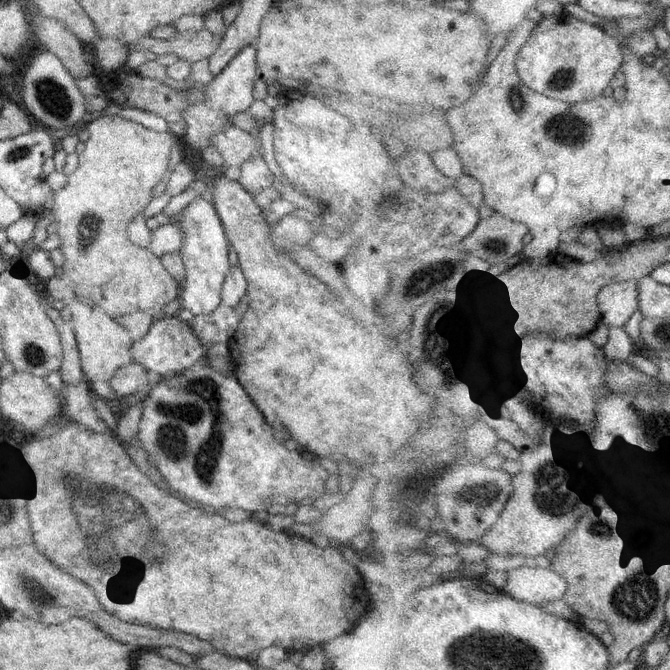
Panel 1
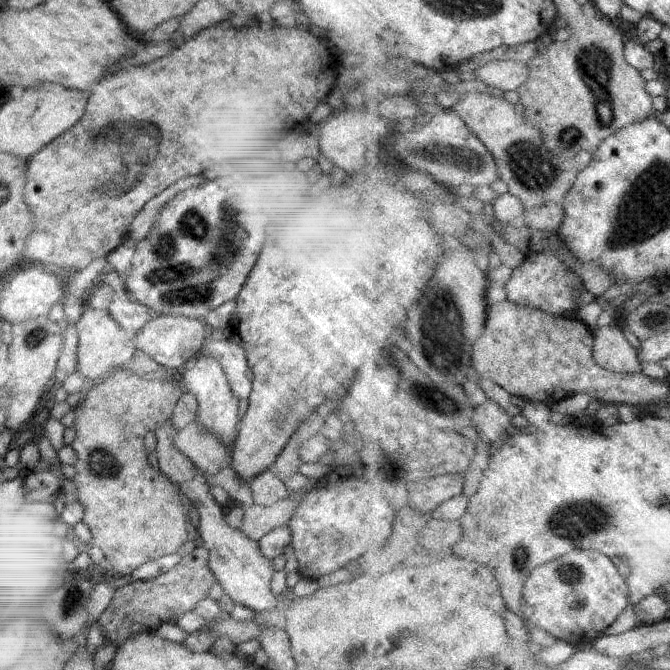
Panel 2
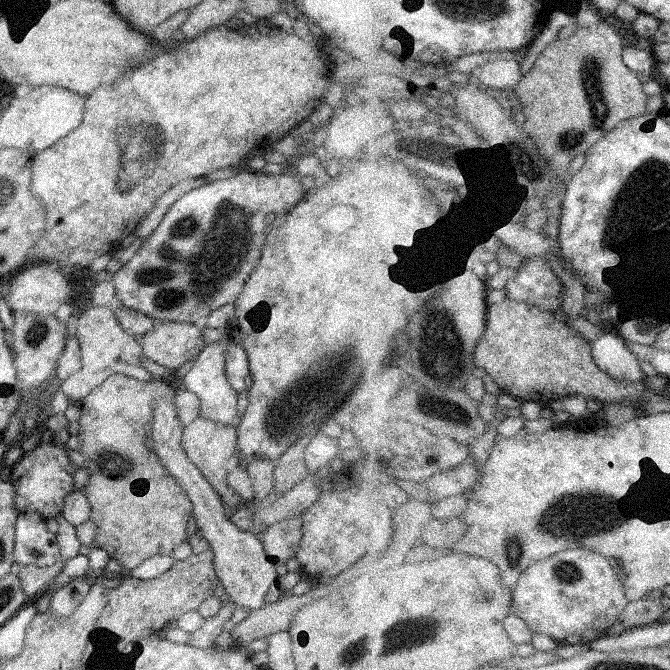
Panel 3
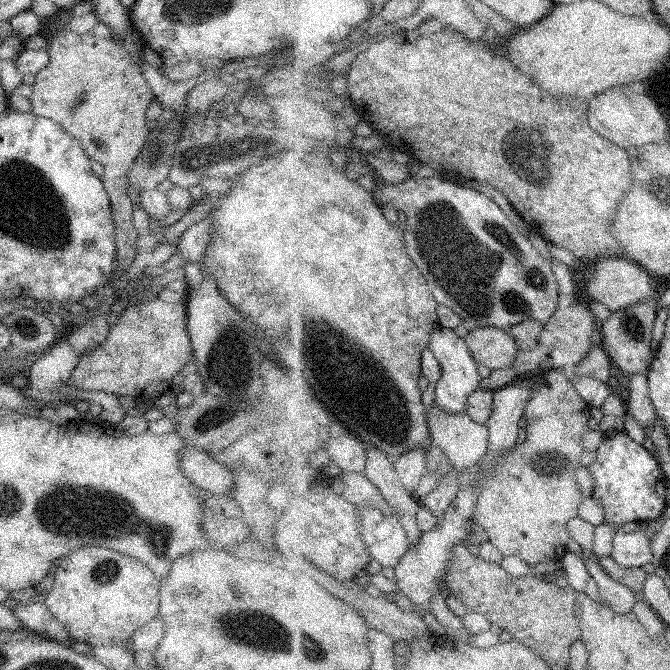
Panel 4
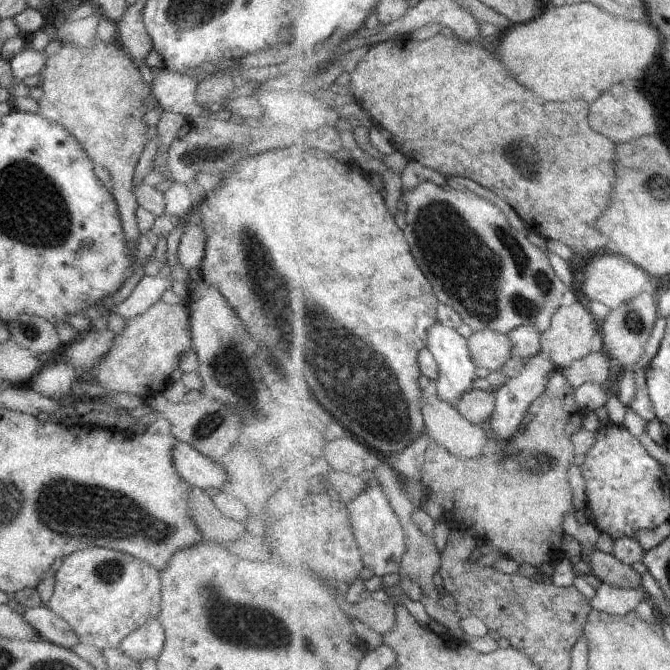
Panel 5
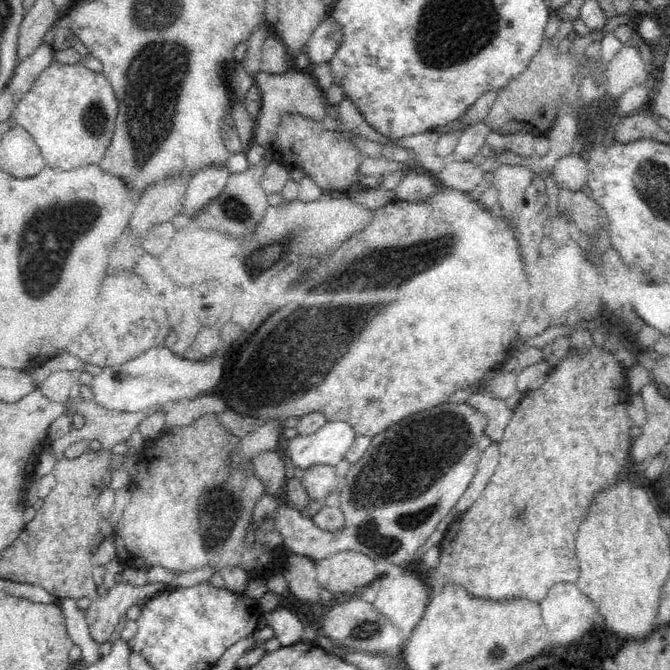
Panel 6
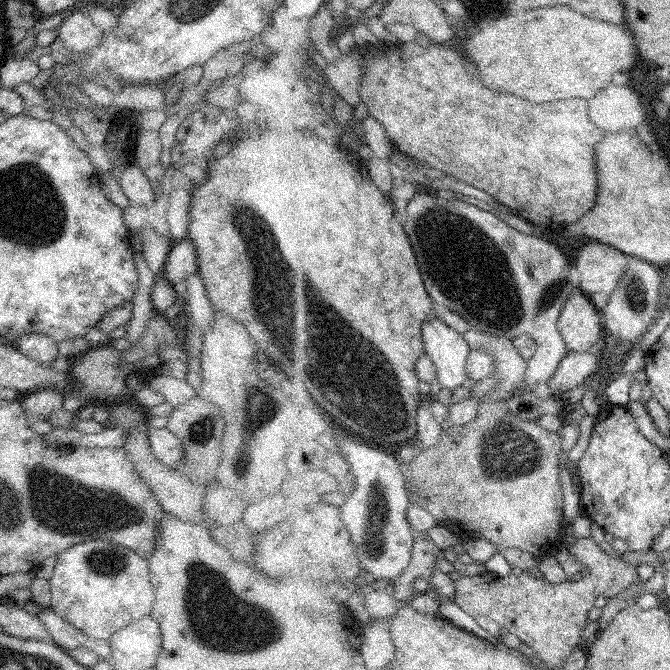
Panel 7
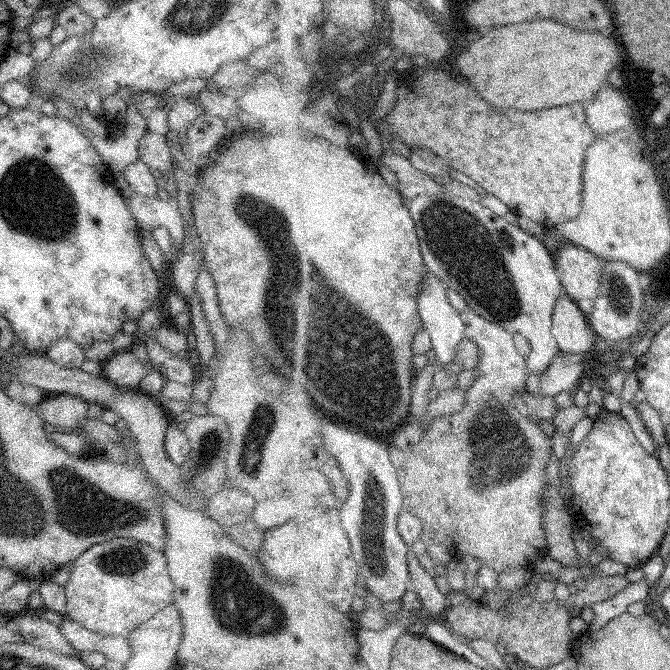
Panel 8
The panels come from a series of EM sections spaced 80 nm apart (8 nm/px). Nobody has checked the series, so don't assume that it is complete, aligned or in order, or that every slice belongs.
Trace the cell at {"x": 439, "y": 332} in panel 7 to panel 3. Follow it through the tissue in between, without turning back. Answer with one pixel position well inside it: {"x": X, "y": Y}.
{"x": 218, "y": 403}

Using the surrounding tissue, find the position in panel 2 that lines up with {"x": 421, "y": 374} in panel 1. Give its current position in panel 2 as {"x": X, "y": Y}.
{"x": 417, "y": 282}

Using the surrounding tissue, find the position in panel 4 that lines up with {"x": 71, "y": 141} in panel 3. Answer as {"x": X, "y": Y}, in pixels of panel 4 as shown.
{"x": 598, "y": 141}

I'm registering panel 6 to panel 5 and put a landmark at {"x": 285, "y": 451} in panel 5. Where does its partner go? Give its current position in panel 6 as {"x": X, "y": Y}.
{"x": 217, "y": 289}

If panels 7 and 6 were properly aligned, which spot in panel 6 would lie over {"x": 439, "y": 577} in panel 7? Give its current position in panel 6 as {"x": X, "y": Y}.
{"x": 87, "y": 440}

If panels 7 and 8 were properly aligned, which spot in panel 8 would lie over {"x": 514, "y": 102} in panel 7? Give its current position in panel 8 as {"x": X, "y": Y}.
{"x": 515, "y": 107}

